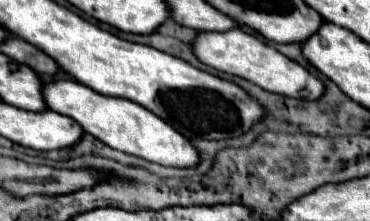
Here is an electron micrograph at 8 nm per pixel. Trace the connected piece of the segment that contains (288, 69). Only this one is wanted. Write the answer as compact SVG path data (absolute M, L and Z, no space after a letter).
M230 29L230 31L200 31L192 43L192 51L196 53L196 59L208 67L214 67L218 71L224 71L228 75L242 77L264 91L278 93L278 95L290 95L298 99L320 99L322 95L322 83L306 71L296 61L290 61L282 53L274 51L270 45L266 45L260 37L248 35L242 29Z

